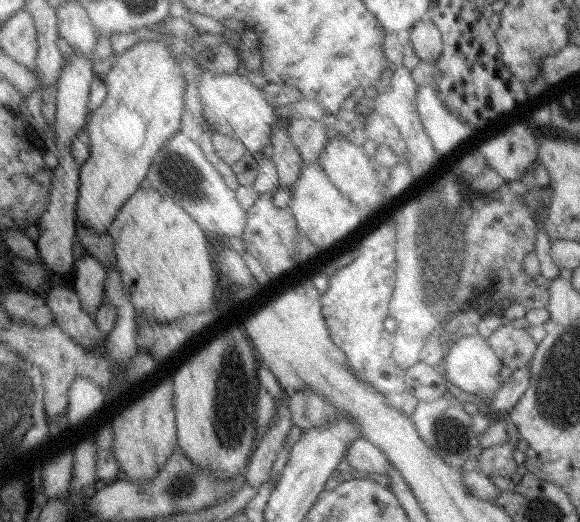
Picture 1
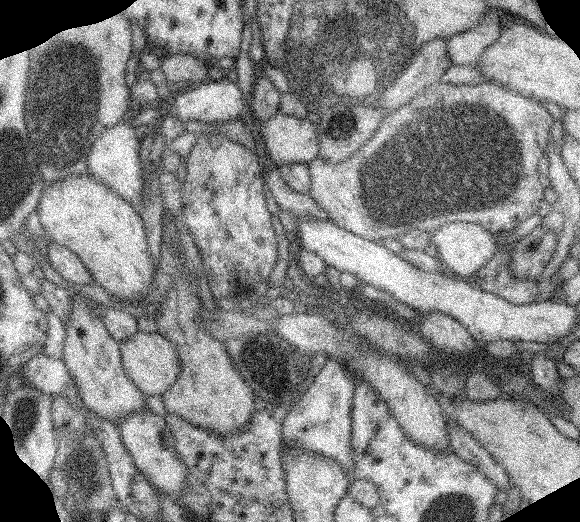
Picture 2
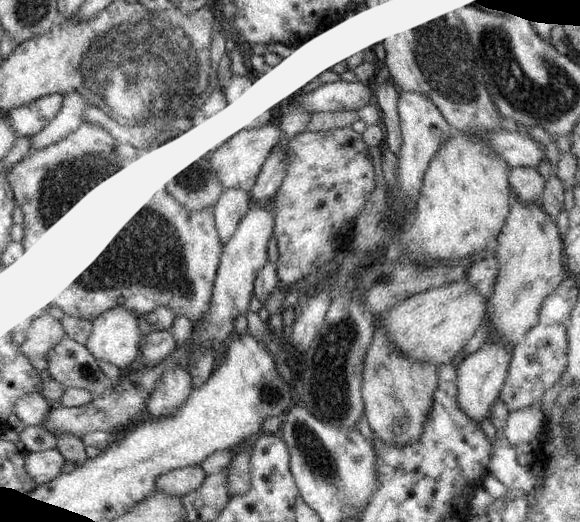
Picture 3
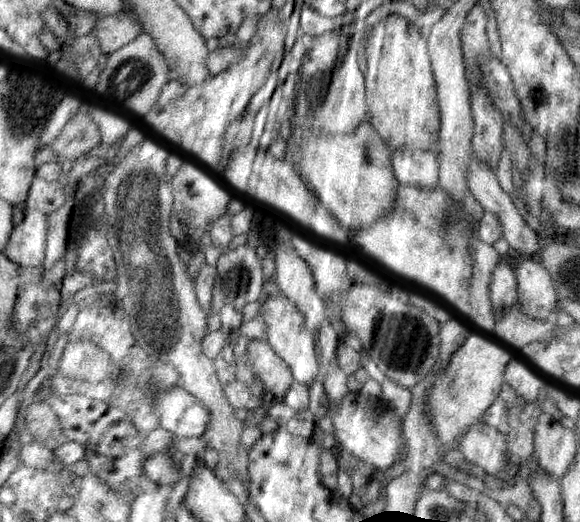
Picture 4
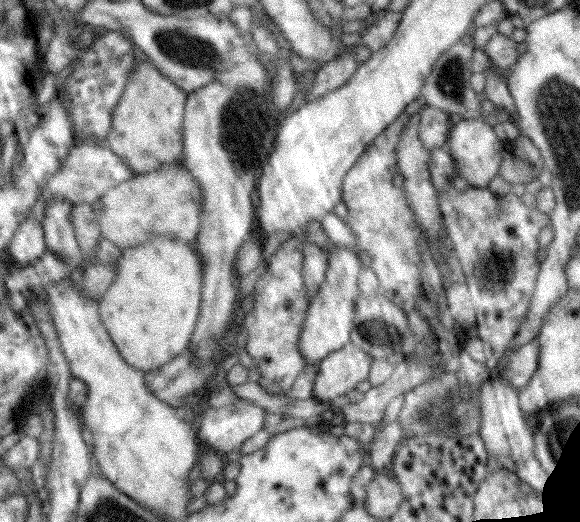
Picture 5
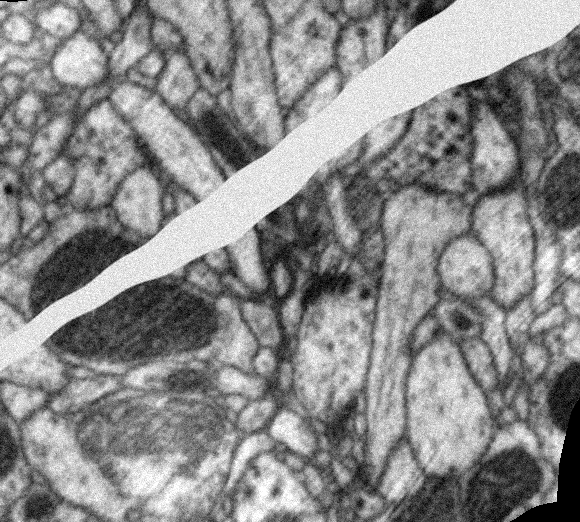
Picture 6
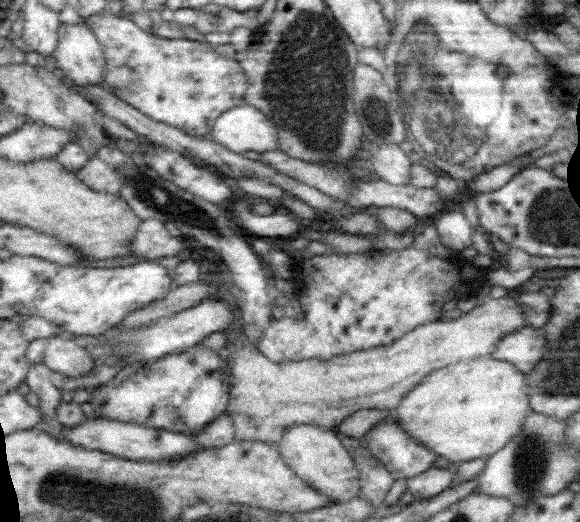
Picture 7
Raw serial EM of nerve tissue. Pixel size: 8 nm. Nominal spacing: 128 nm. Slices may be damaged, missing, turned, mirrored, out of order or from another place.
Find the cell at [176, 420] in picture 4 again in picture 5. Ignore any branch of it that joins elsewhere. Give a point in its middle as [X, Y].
[517, 367]

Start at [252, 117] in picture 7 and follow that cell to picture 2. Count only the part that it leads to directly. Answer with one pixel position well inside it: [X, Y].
[465, 250]

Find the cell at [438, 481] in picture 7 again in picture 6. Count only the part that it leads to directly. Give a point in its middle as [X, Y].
[493, 332]

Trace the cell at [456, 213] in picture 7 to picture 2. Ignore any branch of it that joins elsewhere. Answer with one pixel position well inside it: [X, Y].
[219, 100]

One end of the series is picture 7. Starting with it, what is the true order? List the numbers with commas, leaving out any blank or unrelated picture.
7, 6, 2, 3, 5, 1, 4

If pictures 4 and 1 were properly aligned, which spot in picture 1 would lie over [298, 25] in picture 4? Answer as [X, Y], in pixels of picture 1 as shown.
[259, 516]

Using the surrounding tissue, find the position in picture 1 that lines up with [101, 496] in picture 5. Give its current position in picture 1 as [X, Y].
[105, 34]

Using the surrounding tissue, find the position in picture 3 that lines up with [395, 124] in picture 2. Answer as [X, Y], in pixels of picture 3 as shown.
[125, 150]

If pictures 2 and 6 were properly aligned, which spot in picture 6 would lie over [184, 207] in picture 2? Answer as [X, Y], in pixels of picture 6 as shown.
[358, 369]

